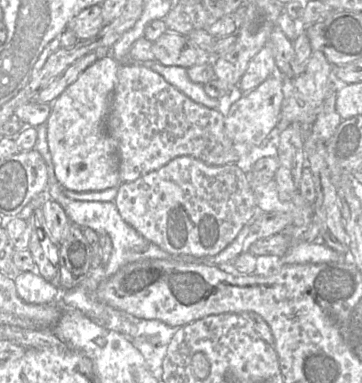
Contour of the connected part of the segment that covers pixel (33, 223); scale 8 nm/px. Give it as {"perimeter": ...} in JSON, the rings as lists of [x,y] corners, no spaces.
{"perimeter":[[[35,209],[25,221],[30,230],[28,249],[38,267],[38,274],[59,287],[59,248],[56,242],[50,241],[46,233],[41,209]]]}

